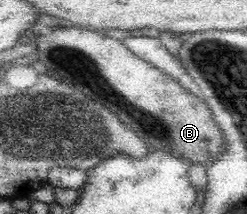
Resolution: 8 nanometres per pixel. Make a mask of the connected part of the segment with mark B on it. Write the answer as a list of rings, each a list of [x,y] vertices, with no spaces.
[[[67,24],[66,26],[51,29],[47,35],[35,36],[37,45],[37,59],[49,71],[59,73],[57,79],[73,85],[75,89],[83,91],[89,99],[105,105],[109,111],[117,113],[117,117],[127,123],[141,139],[148,145],[148,151],[163,150],[191,163],[213,163],[224,152],[224,139],[221,128],[217,126],[212,111],[206,102],[199,96],[187,91],[171,76],[163,73],[159,68],[146,63],[136,57],[120,39],[103,37],[97,31],[89,31],[81,26]]]

